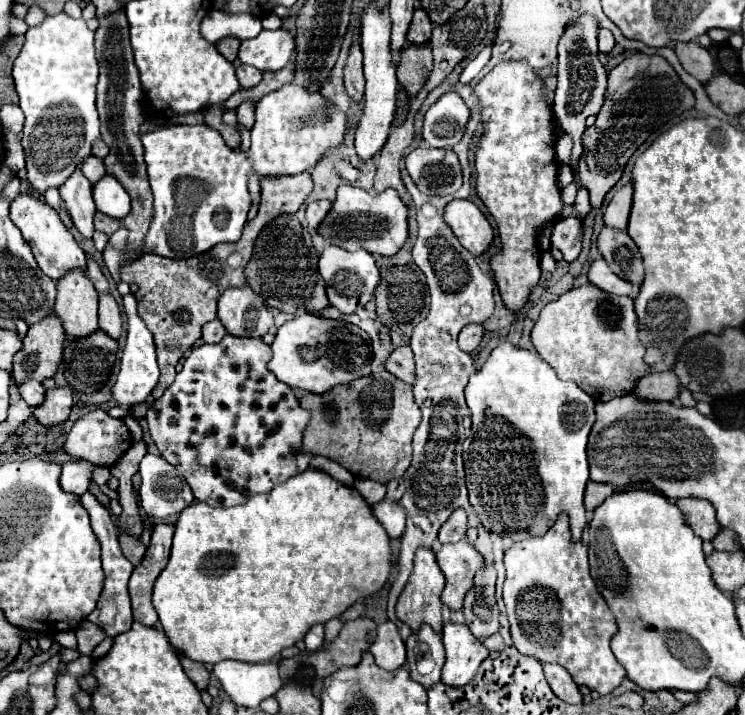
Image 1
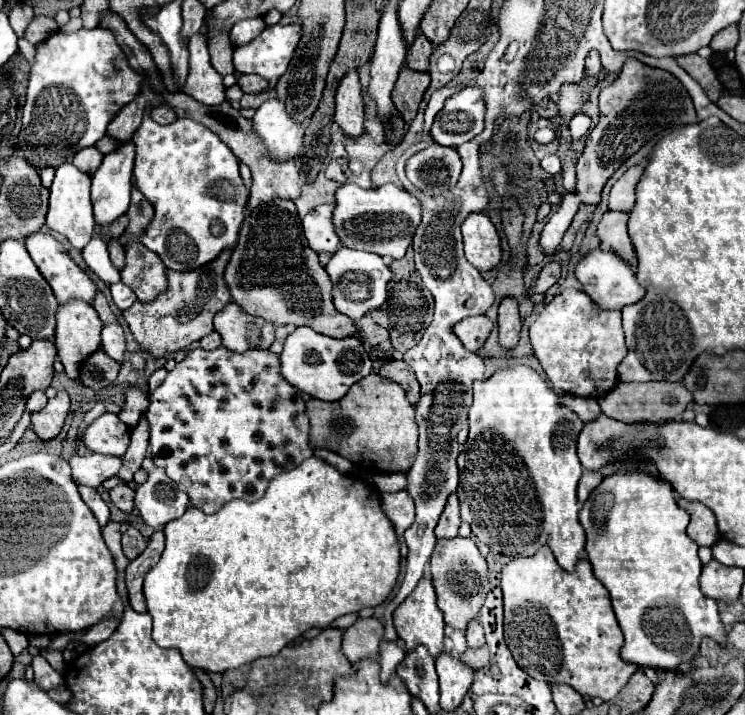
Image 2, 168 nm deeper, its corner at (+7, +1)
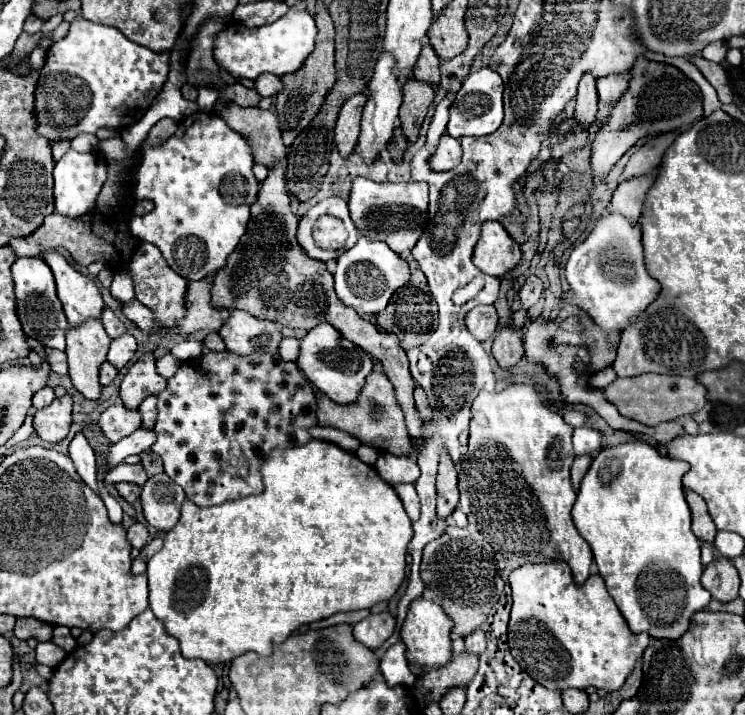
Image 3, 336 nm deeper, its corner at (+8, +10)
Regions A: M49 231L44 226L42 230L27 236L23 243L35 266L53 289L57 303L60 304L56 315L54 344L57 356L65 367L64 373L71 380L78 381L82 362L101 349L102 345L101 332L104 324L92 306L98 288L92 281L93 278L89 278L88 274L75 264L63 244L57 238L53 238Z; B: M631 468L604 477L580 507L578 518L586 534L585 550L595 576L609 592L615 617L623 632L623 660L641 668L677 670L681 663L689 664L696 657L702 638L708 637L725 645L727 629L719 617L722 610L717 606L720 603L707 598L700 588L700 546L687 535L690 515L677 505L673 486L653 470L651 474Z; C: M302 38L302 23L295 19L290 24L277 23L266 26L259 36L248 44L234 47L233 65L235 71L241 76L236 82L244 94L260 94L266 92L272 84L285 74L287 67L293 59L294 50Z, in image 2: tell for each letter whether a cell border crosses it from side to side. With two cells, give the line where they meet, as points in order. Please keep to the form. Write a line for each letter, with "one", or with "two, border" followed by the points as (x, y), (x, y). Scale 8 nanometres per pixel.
A: two, border (91, 304), (77, 298), (60, 305)
B: one
C: two, border (241, 75), (243, 73), (256, 73), (271, 85)

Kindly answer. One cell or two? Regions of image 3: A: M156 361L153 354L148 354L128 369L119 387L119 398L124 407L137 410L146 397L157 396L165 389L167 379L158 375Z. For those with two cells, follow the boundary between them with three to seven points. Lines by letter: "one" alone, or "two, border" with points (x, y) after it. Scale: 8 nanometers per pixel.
A: one

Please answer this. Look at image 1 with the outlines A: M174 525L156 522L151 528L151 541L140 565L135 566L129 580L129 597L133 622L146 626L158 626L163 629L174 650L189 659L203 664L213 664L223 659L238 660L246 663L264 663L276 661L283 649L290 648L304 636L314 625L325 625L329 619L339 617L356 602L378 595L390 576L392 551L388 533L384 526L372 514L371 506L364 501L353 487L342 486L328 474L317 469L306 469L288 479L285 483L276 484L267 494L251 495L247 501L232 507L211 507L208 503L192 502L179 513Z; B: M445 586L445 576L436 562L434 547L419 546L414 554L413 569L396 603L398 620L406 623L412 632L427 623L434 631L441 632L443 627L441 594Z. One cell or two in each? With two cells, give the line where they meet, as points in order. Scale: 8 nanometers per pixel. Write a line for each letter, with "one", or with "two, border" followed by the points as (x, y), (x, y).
A: two, border (175, 525), (168, 561), (155, 579), (152, 589), (151, 600), (159, 624)
B: one

